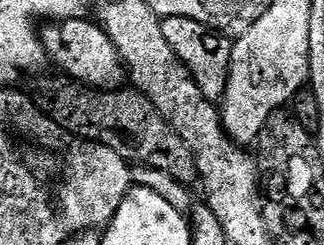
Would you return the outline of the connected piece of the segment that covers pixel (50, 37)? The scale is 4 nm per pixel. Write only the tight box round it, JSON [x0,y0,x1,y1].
[41,18,125,89]

